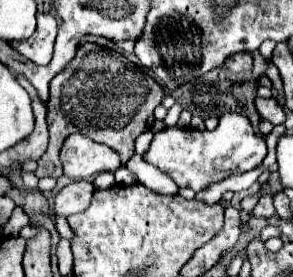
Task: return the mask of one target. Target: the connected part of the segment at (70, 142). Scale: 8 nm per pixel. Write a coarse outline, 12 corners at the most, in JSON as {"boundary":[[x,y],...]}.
{"boundary":[[70,135],[60,151],[64,175],[90,179],[116,171],[110,147]]}

